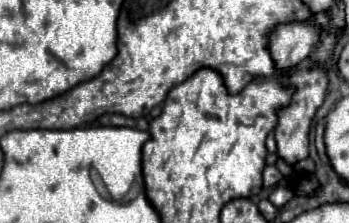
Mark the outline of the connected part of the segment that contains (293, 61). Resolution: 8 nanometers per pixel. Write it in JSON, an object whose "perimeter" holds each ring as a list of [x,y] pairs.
{"perimeter":[[[288,23],[278,25],[270,35],[270,51],[272,59],[280,69],[290,69],[300,65],[314,51],[320,39],[320,31],[316,25],[308,23]]]}

